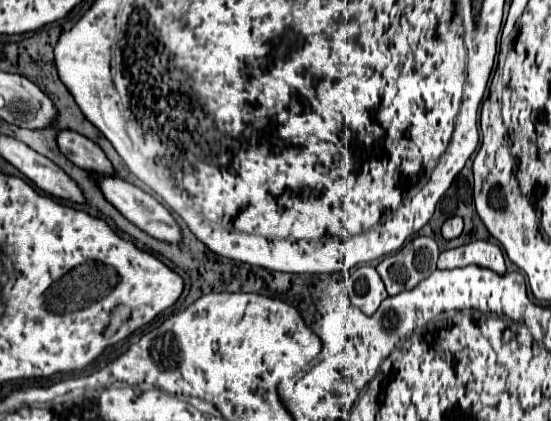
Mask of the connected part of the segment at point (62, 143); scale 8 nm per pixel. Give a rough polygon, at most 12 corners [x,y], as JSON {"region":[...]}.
{"region":[[60,130],[56,144],[82,170],[114,174],[110,160],[86,136]]}

